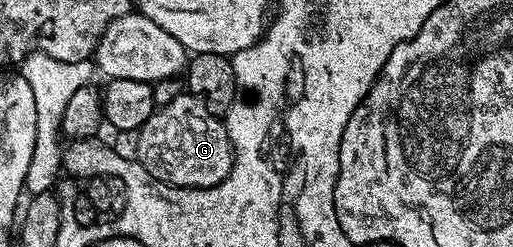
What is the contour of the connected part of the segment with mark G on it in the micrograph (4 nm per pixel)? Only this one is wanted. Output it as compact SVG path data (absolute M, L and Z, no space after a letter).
M190 91L177 95L167 106L156 108L155 114L137 130L137 159L156 181L175 185L178 189L208 189L231 174L235 149L226 124L210 113L205 103Z

